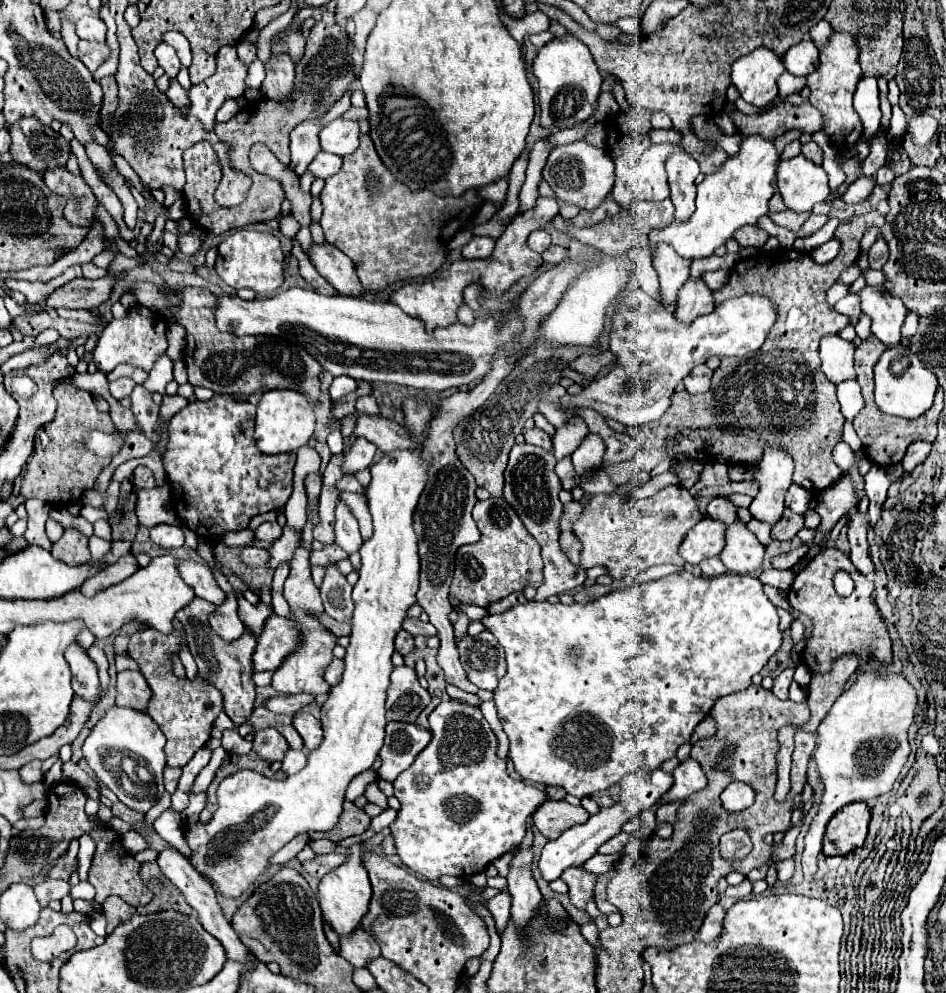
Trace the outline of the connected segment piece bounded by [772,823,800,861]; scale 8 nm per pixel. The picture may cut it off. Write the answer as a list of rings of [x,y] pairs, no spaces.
[[[800,823],[796,825],[796,829],[788,829],[784,835],[784,843],[782,845],[774,845],[774,853],[772,853],[772,861],[780,861],[780,859],[788,859],[794,855],[794,841],[800,833]]]

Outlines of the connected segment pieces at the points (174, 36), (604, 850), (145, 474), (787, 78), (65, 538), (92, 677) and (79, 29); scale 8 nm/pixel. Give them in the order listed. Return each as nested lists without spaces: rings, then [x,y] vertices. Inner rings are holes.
[[[170,31],[170,33],[166,33],[166,35],[164,35],[164,41],[166,41],[166,43],[170,43],[170,45],[178,51],[178,57],[180,57],[182,65],[184,65],[184,67],[190,67],[190,63],[192,63],[192,53],[190,53],[188,39],[186,39],[184,35],[180,35],[180,33]]]
[[[618,833],[616,837],[612,837],[610,841],[606,841],[602,847],[600,847],[600,853],[602,855],[612,855],[612,853],[620,853],[624,847],[626,847],[626,843],[628,843],[628,839],[630,839],[630,835],[626,835],[626,833]]]
[[[136,467],[134,469],[134,483],[138,489],[154,489],[156,479],[148,467]]]
[[[786,70],[778,78],[777,85],[779,95],[786,97],[792,93],[801,91],[806,86],[806,77],[796,77]]]
[[[66,529],[64,535],[52,545],[52,555],[68,565],[88,563],[90,561],[88,537],[82,535],[78,529]]]
[[[70,645],[66,649],[66,661],[70,663],[70,669],[72,669],[72,687],[74,687],[74,693],[80,699],[96,705],[100,701],[98,673],[96,673],[96,665],[86,657],[84,647]]]
[[[84,15],[76,21],[76,33],[86,41],[104,41],[106,39],[106,23],[96,15]]]

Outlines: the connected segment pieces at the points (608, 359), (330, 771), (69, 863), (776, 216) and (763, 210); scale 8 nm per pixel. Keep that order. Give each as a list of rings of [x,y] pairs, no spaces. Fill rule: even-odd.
[[[604,351],[600,355],[580,355],[572,363],[572,369],[584,373],[588,379],[594,379],[594,375],[608,363],[614,363],[614,355],[610,351]]]
[[[408,397],[402,401],[404,419],[406,419],[406,431],[410,439],[416,441],[416,449],[398,449],[392,453],[386,453],[378,463],[370,467],[372,481],[366,487],[366,499],[374,521],[374,535],[364,541],[360,547],[362,557],[362,569],[360,579],[354,585],[354,617],[352,617],[352,633],[350,633],[350,645],[346,647],[344,657],[344,675],[338,685],[330,689],[330,695],[326,703],[322,705],[322,729],[324,739],[318,749],[308,753],[308,765],[282,779],[268,779],[256,771],[242,769],[234,775],[228,775],[218,785],[218,809],[212,815],[208,823],[196,821],[190,823],[184,831],[184,841],[192,849],[188,861],[190,865],[214,887],[222,891],[222,897],[226,899],[238,899],[262,873],[270,867],[270,857],[282,849],[288,841],[292,841],[300,833],[308,831],[330,831],[340,815],[344,805],[344,795],[348,783],[362,773],[364,769],[372,767],[372,763],[378,757],[378,751],[384,741],[384,727],[386,727],[386,687],[388,677],[392,673],[392,651],[394,651],[394,635],[402,629],[402,621],[406,617],[406,611],[416,603],[416,591],[418,591],[418,535],[414,531],[414,507],[418,505],[418,499],[426,487],[430,461],[422,459],[424,451],[424,439],[430,431],[430,421],[434,419],[434,405],[424,397]]]
[[[78,839],[70,841],[70,847],[68,847],[66,855],[62,855],[62,859],[58,859],[58,861],[54,863],[54,867],[50,867],[48,875],[50,875],[50,877],[68,879],[70,873],[72,873],[72,869],[74,869],[74,859],[76,859],[76,855],[78,855]]]
[[[789,209],[785,211],[780,211],[780,213],[768,213],[768,217],[776,223],[776,225],[782,225],[790,231],[798,231],[802,227],[802,223],[810,217],[810,212],[806,213],[796,213]]]
[[[760,135],[744,137],[740,145],[740,155],[728,157],[728,161],[722,165],[718,173],[708,175],[698,185],[696,211],[692,213],[692,217],[684,223],[672,221],[670,225],[660,227],[658,231],[650,231],[648,235],[650,255],[654,257],[658,247],[666,243],[674,247],[678,255],[692,263],[696,259],[714,255],[714,249],[718,245],[724,245],[742,225],[756,225],[758,219],[768,213],[768,201],[774,193],[772,177],[776,173],[776,163],[778,155],[772,141],[766,141]]]

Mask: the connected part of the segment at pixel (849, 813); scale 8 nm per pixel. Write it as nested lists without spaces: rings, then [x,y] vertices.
[[[852,803],[842,807],[826,827],[824,855],[848,855],[856,847],[862,847],[868,833],[870,811],[864,803]]]

